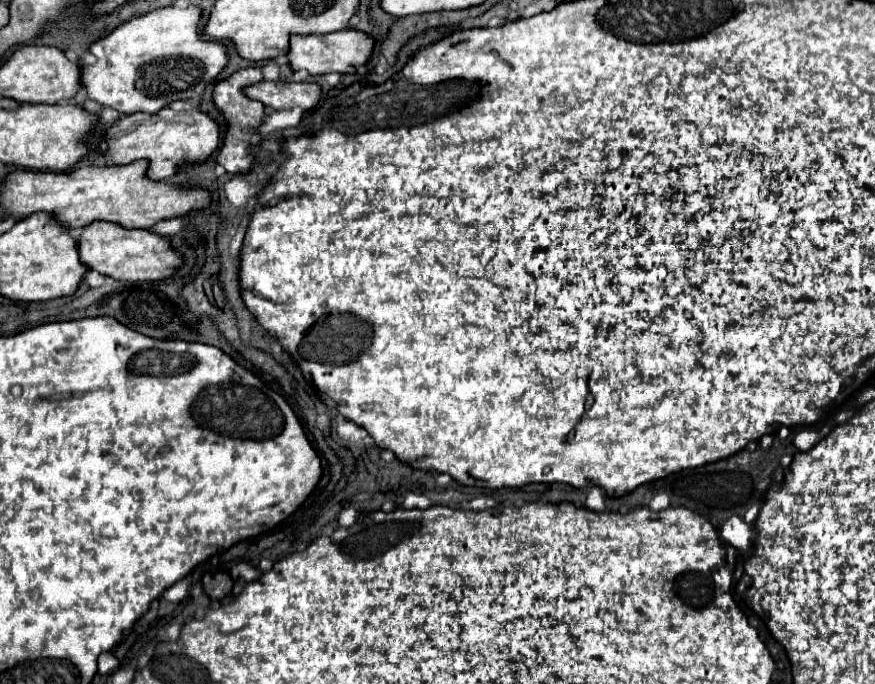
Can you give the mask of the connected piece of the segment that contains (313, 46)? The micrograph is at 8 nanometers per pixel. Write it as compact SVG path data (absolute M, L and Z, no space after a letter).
M344 29L336 33L326 35L308 35L308 37L292 37L290 41L290 67L294 71L306 69L310 75L326 75L326 73L356 73L358 67L366 65L372 59L374 53L374 37L356 31L356 29Z

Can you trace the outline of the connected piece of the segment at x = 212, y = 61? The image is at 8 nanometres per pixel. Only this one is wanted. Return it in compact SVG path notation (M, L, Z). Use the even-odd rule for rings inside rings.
M194 5L188 9L162 7L122 23L108 37L96 41L90 47L90 53L96 57L96 63L82 67L82 87L86 87L90 99L124 113L156 113L172 101L202 97L204 89L214 83L218 73L228 65L228 51L226 45L222 45L220 41L202 37L198 29L200 17L202 9Z

